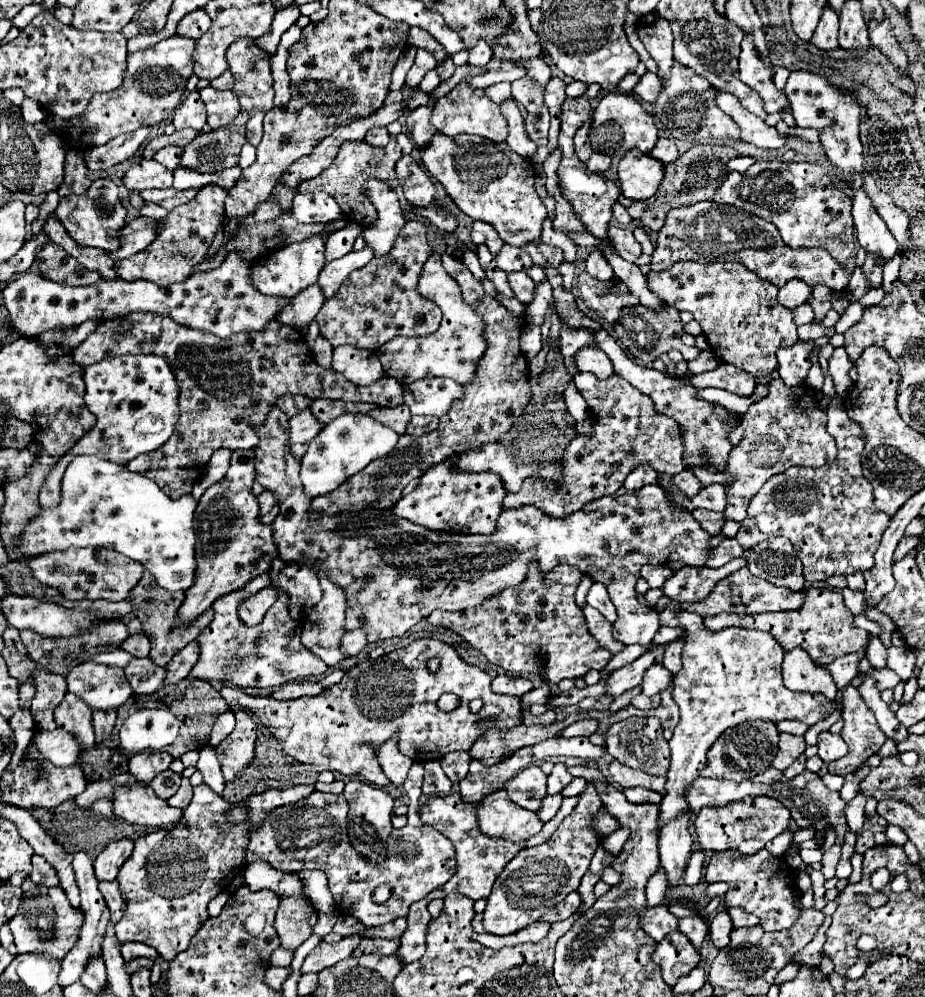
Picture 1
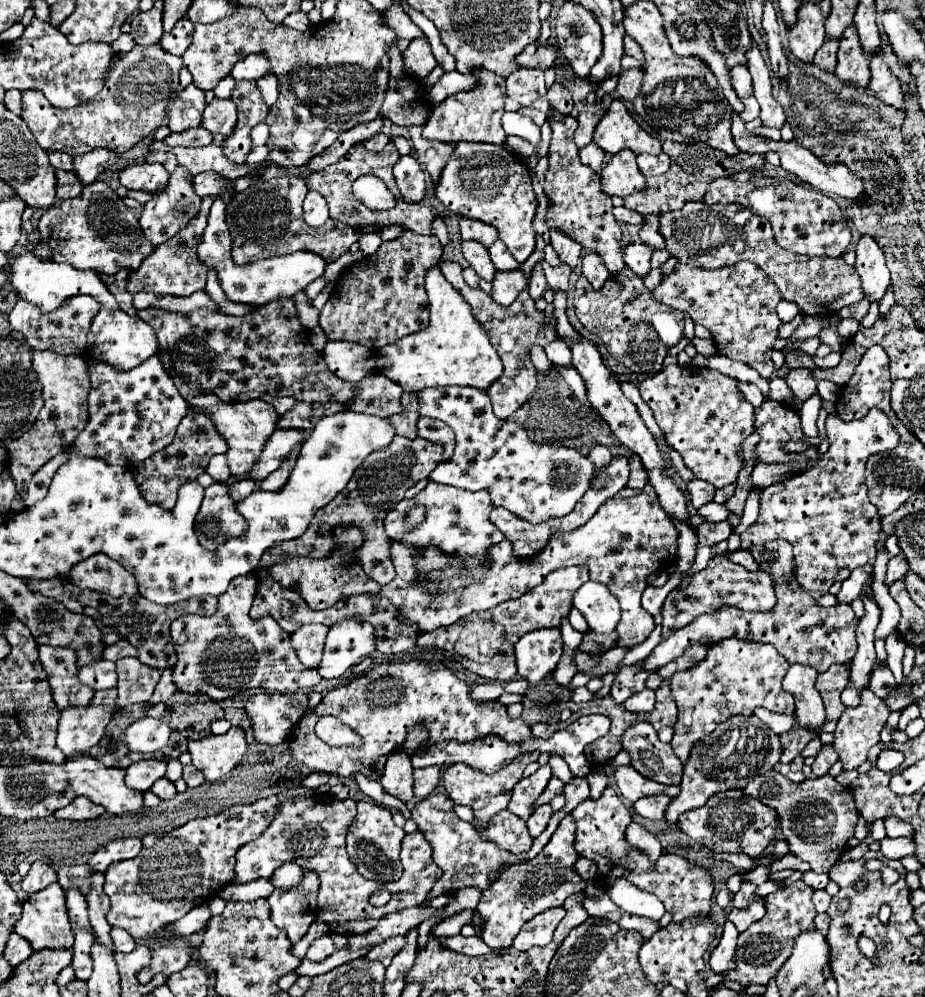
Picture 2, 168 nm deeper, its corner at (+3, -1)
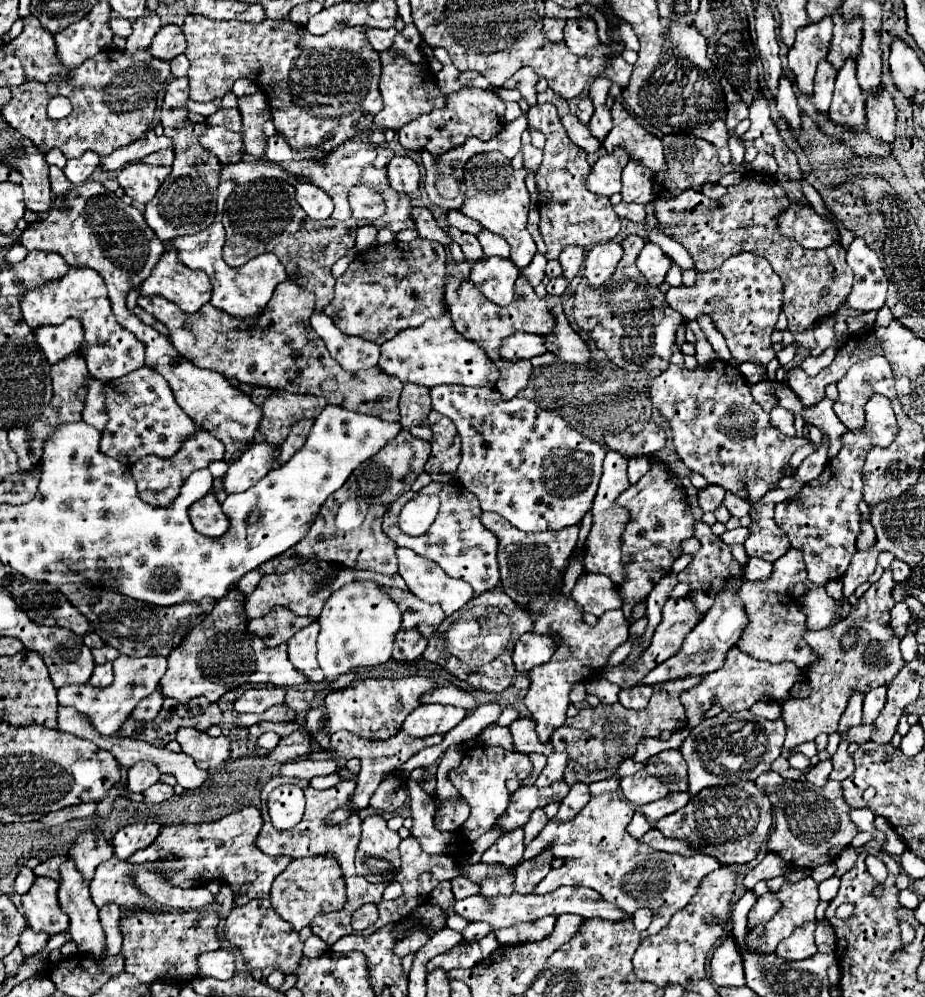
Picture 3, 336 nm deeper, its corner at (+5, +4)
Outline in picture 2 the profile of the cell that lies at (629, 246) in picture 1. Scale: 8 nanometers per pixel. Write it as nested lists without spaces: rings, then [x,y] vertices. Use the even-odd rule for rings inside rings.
[[[628,244],[624,250],[626,250],[626,266],[632,268],[640,278],[644,278],[652,270],[650,258],[654,248],[648,244]]]

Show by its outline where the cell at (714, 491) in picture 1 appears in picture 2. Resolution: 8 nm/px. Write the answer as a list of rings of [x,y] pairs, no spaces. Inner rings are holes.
[[[710,502],[706,506],[702,506],[698,510],[700,516],[704,516],[708,522],[722,522],[730,516],[730,510],[724,506],[724,504],[716,504],[716,502]]]

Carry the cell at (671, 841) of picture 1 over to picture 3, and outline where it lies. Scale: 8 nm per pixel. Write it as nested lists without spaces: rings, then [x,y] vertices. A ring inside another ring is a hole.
[[[750,711],[720,713],[716,717],[704,719],[696,725],[684,739],[680,753],[688,765],[688,793],[696,797],[704,787],[728,785],[734,781],[752,781],[762,771],[768,771],[772,761],[780,757],[782,743],[786,735],[784,721],[768,721],[762,717],[752,717]]]

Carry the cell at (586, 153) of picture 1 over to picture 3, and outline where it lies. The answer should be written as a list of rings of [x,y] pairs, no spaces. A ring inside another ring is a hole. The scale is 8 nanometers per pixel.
[[[584,97],[584,99],[580,99],[580,103],[578,103],[578,119],[586,125],[588,121],[590,121],[590,117],[592,117],[592,113],[594,113],[594,107],[592,107],[592,101],[588,99],[588,97]]]

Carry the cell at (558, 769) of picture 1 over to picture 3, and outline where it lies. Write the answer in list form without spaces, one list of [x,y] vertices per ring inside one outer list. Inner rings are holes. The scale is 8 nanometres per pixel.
[[[556,781],[544,789],[540,787],[520,787],[512,799],[510,799],[510,805],[506,809],[506,815],[502,819],[502,827],[504,831],[508,829],[514,829],[514,827],[524,827],[530,813],[536,809],[536,807],[544,807],[552,801],[562,801],[568,793],[568,785],[566,781]]]

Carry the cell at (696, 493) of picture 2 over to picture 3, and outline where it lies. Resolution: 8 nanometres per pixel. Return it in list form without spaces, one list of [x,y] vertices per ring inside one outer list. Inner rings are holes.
[[[708,485],[708,487],[700,489],[698,491],[698,505],[700,505],[700,509],[702,511],[714,511],[722,503],[724,493],[726,493],[726,489],[716,487],[716,485]]]

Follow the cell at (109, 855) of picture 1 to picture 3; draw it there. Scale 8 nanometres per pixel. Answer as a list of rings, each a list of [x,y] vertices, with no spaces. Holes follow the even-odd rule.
[[[134,823],[118,829],[112,839],[114,857],[128,859],[138,849],[148,847],[156,839],[158,831],[160,831],[158,823]]]

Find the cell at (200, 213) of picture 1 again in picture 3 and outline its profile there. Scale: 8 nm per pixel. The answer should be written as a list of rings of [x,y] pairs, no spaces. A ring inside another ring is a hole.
[[[166,249],[152,269],[152,275],[140,285],[142,297],[164,297],[174,301],[186,313],[194,313],[210,301],[212,285],[204,271],[192,271],[178,259],[176,249]]]

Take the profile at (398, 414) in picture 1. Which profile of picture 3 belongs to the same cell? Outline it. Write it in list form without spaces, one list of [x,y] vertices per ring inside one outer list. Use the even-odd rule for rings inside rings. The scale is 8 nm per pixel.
[[[406,383],[400,396],[400,425],[410,431],[414,437],[424,441],[432,439],[432,431],[428,429],[428,413],[430,407],[430,389],[422,385]]]

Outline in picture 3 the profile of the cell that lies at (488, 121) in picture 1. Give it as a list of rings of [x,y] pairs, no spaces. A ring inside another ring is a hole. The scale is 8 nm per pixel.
[[[462,89],[458,93],[448,95],[444,109],[436,109],[428,115],[420,115],[418,119],[404,125],[398,131],[398,137],[400,137],[402,147],[406,147],[410,151],[428,149],[432,155],[436,155],[436,153],[444,153],[452,147],[460,145],[462,143],[460,137],[466,139],[466,137],[476,135],[484,141],[496,137],[504,127],[502,119],[504,119],[504,101],[500,99],[500,95],[496,91],[488,89],[488,93],[484,93],[484,89]],[[472,99],[482,101],[484,109],[480,109],[480,105],[472,105]]]

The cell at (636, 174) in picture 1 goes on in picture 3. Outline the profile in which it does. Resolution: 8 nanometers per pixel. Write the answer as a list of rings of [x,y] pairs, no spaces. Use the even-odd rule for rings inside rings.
[[[616,147],[612,153],[600,157],[588,175],[588,189],[598,195],[620,193],[620,175],[630,161],[624,147]]]

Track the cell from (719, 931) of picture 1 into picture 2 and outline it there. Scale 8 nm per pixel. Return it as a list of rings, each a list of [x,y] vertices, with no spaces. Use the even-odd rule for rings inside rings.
[[[726,922],[720,944],[714,948],[714,952],[710,956],[710,968],[714,974],[722,976],[722,974],[728,974],[730,970],[734,970],[734,966],[736,966],[736,962],[734,962],[736,940],[738,940],[736,926],[732,922]]]

